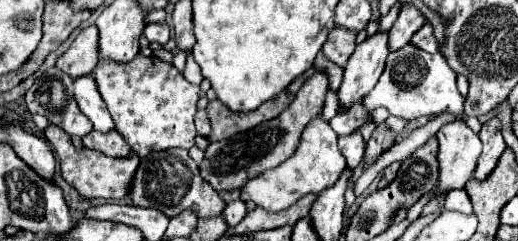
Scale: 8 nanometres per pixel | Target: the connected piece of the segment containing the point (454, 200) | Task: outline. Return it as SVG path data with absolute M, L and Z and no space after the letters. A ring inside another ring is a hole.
M458 189L458 191L450 191L450 195L446 195L446 203L444 203L446 209L452 209L452 211L460 211L460 213L472 213L472 203L470 203L470 197L466 195L466 189Z

